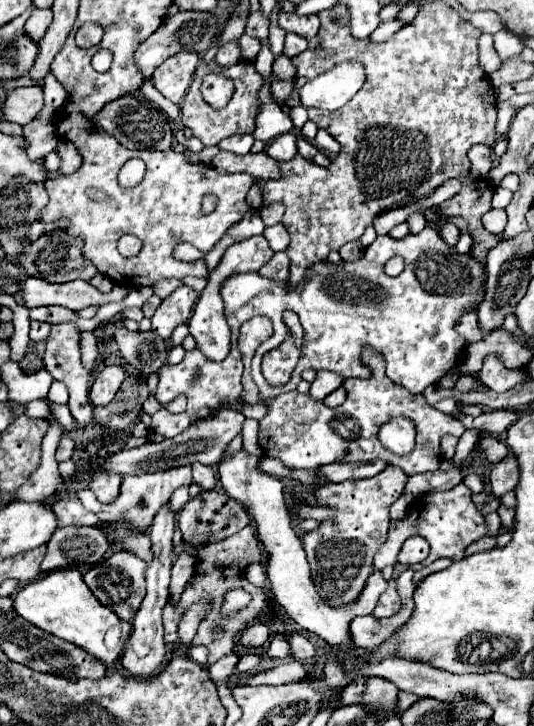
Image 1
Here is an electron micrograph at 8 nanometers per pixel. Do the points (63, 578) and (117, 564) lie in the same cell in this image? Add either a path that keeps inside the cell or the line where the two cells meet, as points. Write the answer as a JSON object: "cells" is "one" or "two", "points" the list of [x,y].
{"cells":"two","points":[[84,571],[84,581],[90,588],[90,591],[96,596],[96,599],[102,605],[114,611],[122,621],[131,622]]}

